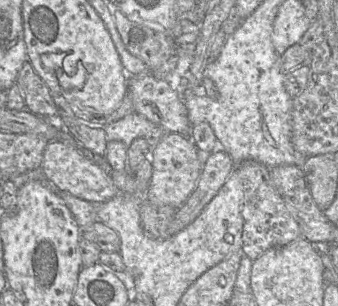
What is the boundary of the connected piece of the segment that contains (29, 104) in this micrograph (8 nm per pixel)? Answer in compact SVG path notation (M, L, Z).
M29 61L22 65L16 83L23 93L25 108L42 117L59 116L59 109L50 94L48 86Z

